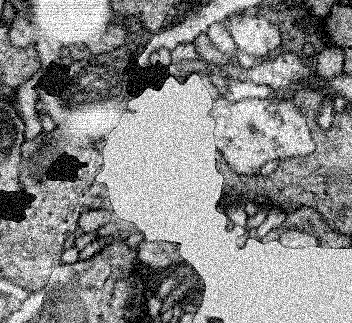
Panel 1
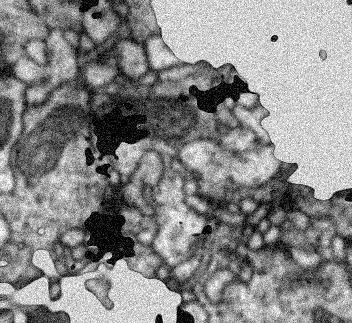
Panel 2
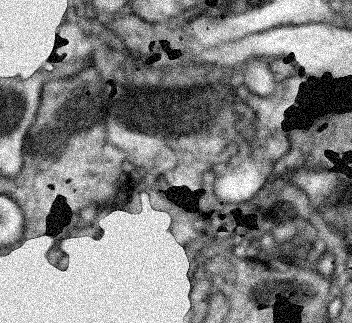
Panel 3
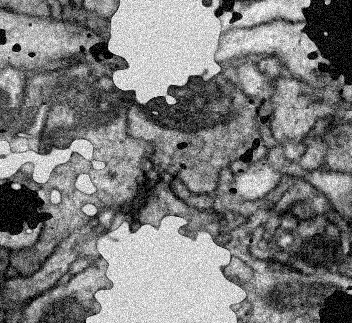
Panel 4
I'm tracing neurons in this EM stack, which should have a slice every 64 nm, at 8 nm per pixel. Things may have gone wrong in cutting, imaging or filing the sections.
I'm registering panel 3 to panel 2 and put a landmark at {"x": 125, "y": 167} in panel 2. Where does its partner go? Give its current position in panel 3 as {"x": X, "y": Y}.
{"x": 137, "y": 159}

